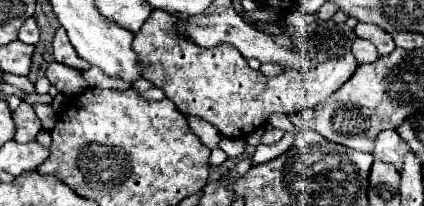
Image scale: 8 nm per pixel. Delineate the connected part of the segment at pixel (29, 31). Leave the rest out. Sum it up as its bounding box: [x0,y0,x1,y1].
[18,18,38,44]

